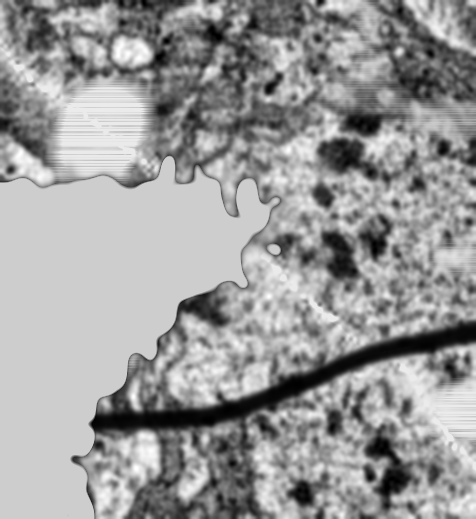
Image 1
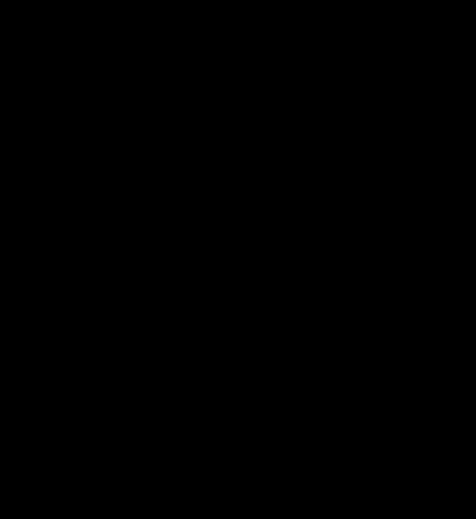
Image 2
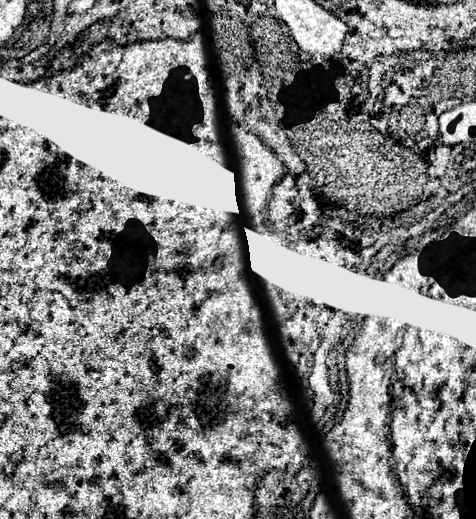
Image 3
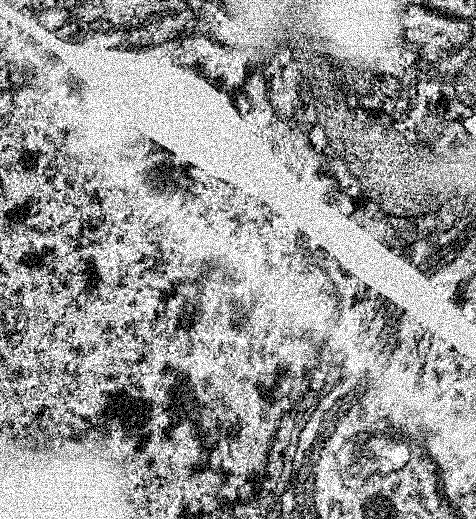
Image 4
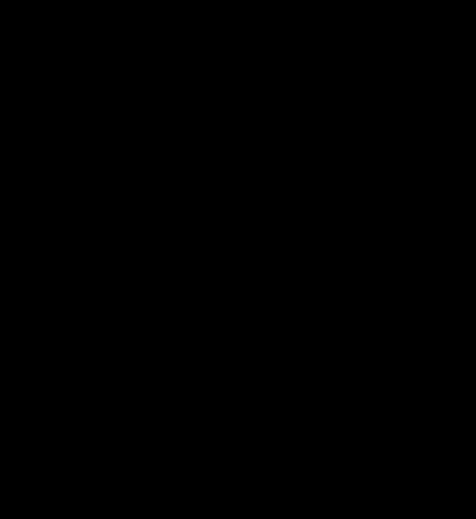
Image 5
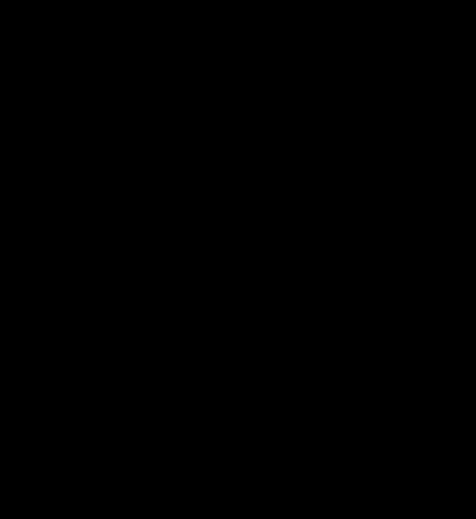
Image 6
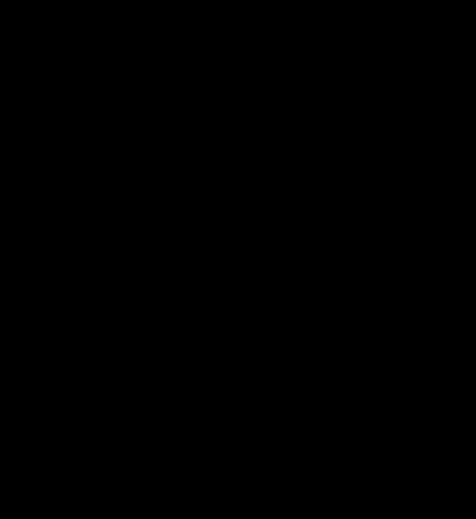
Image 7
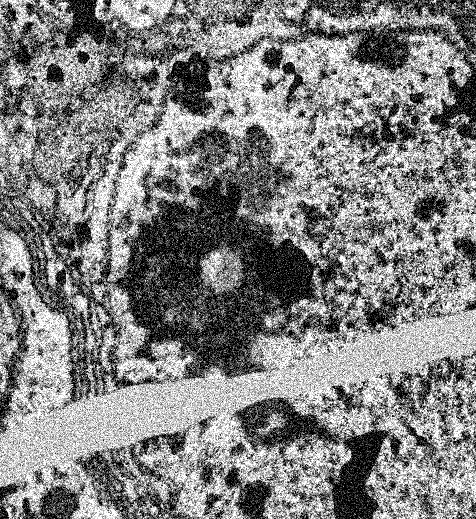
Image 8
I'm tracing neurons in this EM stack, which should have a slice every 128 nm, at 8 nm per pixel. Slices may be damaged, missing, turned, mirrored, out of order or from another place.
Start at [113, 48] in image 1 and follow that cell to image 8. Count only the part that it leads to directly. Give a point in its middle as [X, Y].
[146, 1]

